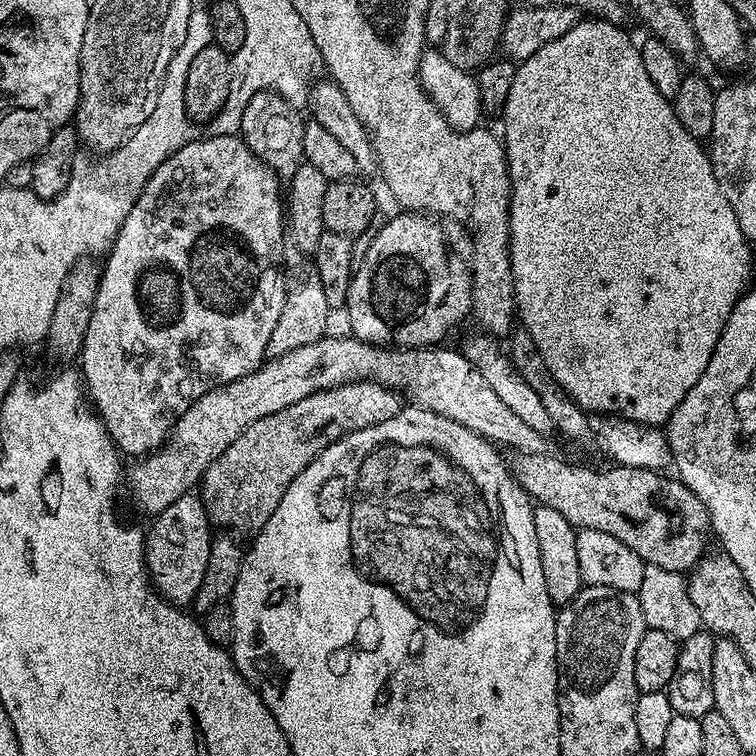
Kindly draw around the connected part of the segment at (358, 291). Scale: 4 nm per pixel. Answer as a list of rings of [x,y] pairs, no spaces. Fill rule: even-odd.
[[[407,210],[399,213],[401,216],[388,218],[385,225],[374,237],[370,248],[366,250],[363,264],[355,269],[352,274],[352,281],[350,282],[350,290],[348,291],[348,302],[346,311],[350,314],[350,323],[353,327],[352,335],[357,340],[364,340],[368,344],[377,346],[399,346],[404,350],[415,350],[417,348],[426,348],[429,346],[436,346],[441,343],[440,340],[460,319],[465,315],[466,317],[472,311],[472,273],[469,265],[460,256],[455,256],[454,253],[448,249],[448,244],[444,241],[444,232],[439,228],[437,221],[431,215],[421,214],[418,212],[409,212]]]

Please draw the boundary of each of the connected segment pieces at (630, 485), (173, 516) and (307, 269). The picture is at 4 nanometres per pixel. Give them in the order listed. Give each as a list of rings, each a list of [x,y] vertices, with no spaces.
[[[542,451],[542,452],[521,452],[519,454],[513,455],[513,460],[510,460],[510,471],[515,478],[517,482],[522,486],[522,490],[524,493],[526,493],[529,498],[531,498],[535,503],[539,506],[550,506],[550,510],[558,510],[558,514],[562,514],[562,518],[566,518],[566,522],[570,522],[570,526],[574,529],[582,529],[585,528],[586,530],[602,530],[602,534],[610,534],[610,538],[618,538],[618,542],[622,542],[622,546],[630,546],[630,550],[634,550],[634,554],[638,554],[638,558],[642,558],[645,562],[645,564],[653,564],[654,566],[662,566],[662,570],[674,570],[675,572],[679,572],[681,574],[688,574],[691,573],[692,569],[696,567],[696,564],[705,556],[706,554],[706,549],[704,548],[708,544],[708,536],[710,540],[710,533],[712,532],[712,519],[709,518],[708,516],[708,511],[706,510],[706,506],[702,506],[702,502],[698,498],[698,494],[694,494],[691,490],[689,490],[682,481],[680,481],[678,478],[673,478],[671,475],[665,474],[663,471],[659,472],[651,472],[650,470],[646,470],[645,468],[622,468],[619,466],[608,466],[612,468],[608,468],[605,470],[605,472],[595,472],[594,469],[592,468],[583,468],[582,465],[576,464],[567,464],[566,461],[564,460],[558,460],[554,456],[548,456],[549,453],[547,451]]]
[[[189,494],[170,502],[166,510],[155,513],[152,529],[147,529],[144,541],[144,562],[153,588],[177,606],[188,606],[202,586],[206,574],[206,562],[210,562],[210,546],[214,539],[214,528],[199,495]]]
[[[285,247],[284,262],[284,301],[282,314],[278,314],[278,326],[270,333],[270,342],[266,346],[266,357],[290,354],[298,346],[318,342],[327,330],[327,316],[330,311],[326,294],[322,291],[322,278],[318,275],[318,266],[309,253],[299,252],[297,248]]]

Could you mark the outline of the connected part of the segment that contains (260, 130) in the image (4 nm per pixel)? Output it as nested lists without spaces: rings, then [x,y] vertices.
[[[265,90],[254,94],[246,110],[242,110],[242,126],[239,137],[245,146],[256,155],[267,167],[276,173],[281,181],[291,181],[294,173],[305,163],[304,147],[302,146],[302,134],[306,123],[301,109],[290,106],[286,98],[282,98],[276,92]]]

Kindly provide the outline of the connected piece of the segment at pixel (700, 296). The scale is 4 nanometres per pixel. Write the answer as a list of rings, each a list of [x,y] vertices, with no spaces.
[[[580,18],[577,19],[574,27],[566,30],[566,34],[562,34],[562,38],[554,38],[554,42],[546,42],[546,46],[542,46],[542,50],[530,54],[530,58],[516,64],[514,86],[510,86],[510,98],[506,98],[506,106],[502,113],[502,121],[504,120],[502,143],[508,159],[508,173],[512,179],[512,201],[508,211],[508,221],[510,222],[510,242],[508,245],[512,259],[512,276],[514,277],[516,312],[519,323],[521,320],[524,323],[521,324],[523,331],[528,332],[530,338],[534,338],[534,346],[538,346],[538,354],[542,354],[542,362],[546,362],[546,366],[552,377],[558,382],[558,386],[562,386],[565,394],[579,408],[589,414],[615,414],[639,424],[664,426],[667,425],[668,418],[678,406],[678,402],[682,402],[682,398],[686,398],[690,386],[694,386],[694,382],[698,382],[698,378],[702,378],[702,370],[706,370],[706,362],[710,362],[710,354],[714,354],[714,346],[722,334],[724,322],[730,318],[730,310],[734,310],[738,298],[743,296],[749,287],[750,281],[748,279],[752,276],[752,252],[748,249],[751,248],[749,241],[745,240],[742,234],[742,226],[738,226],[734,206],[730,206],[730,202],[726,202],[726,194],[722,194],[722,186],[718,186],[718,178],[714,178],[711,155],[706,151],[705,145],[692,136],[690,130],[686,130],[686,126],[682,126],[682,122],[678,122],[678,114],[673,101],[662,95],[658,86],[654,86],[654,82],[650,82],[650,74],[646,74],[646,66],[642,66],[637,41],[632,41],[623,32],[624,30],[621,25],[611,24],[609,20]]]

